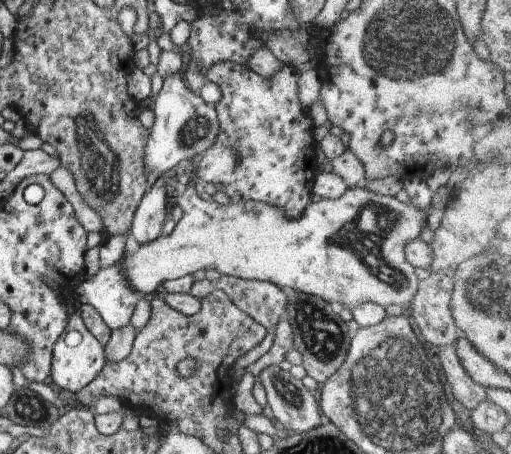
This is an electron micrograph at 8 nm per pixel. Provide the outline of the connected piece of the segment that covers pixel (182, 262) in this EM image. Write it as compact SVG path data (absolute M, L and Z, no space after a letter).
M194 169L188 171L189 173L189 184L186 184L185 190L179 196L176 197L176 204L181 207L181 217L175 223L173 230L169 235L159 235L155 240L151 242L145 242L145 244L139 245L139 248L132 254L123 256L119 263L119 266L123 268L123 276L127 280L127 284L137 292L137 294L143 295L155 291L162 282L178 279L182 276L191 275L195 270L216 270L223 276L232 276L243 280L258 280L258 281L269 281L275 283L275 286L279 288L291 288L298 293L311 294L311 296L317 296L317 298L323 298L327 302L337 302L337 304L343 304L347 308L353 308L357 306L359 302L365 304L365 302L371 302L371 304L378 304L381 308L386 308L389 305L397 305L403 308L406 313L410 304L411 299L416 291L418 280L413 273L413 267L405 260L404 249L407 246L407 242L411 240L419 239L419 234L423 227L426 226L427 215L431 212L432 206L430 205L428 210L420 210L410 202L400 202L395 197L387 195L375 194L367 190L364 186L356 185L347 188L339 198L326 199L322 198L318 202L309 202L305 206L301 214L295 218L288 217L280 208L265 204L261 201L245 201L238 203L219 204L213 199L202 199L200 195L195 192L195 181Z

